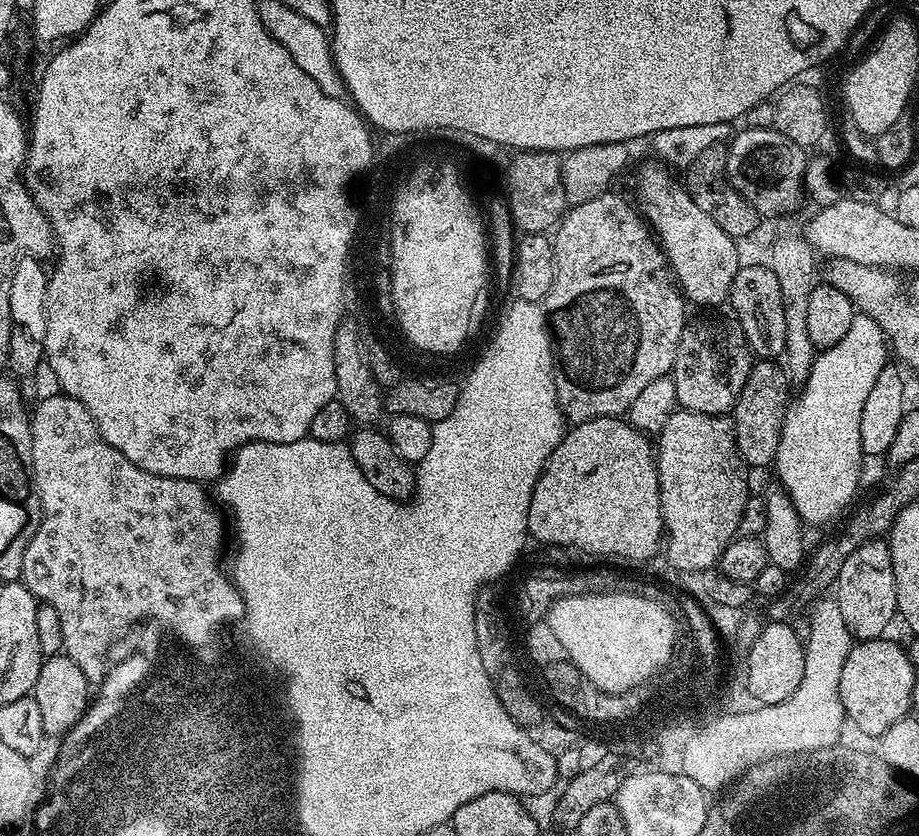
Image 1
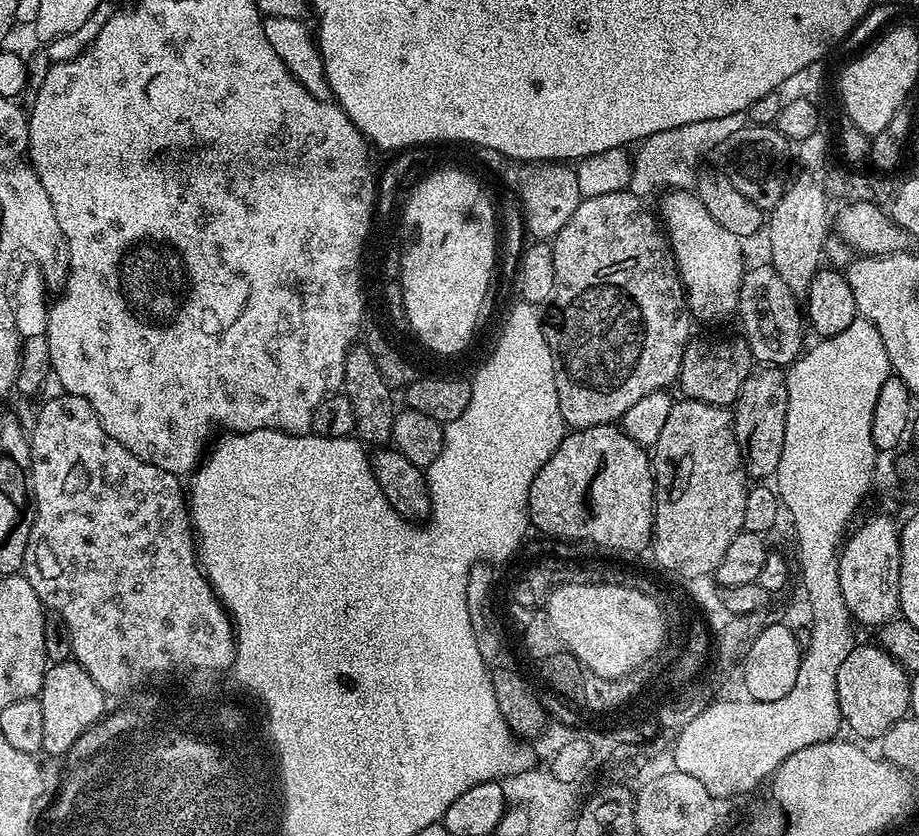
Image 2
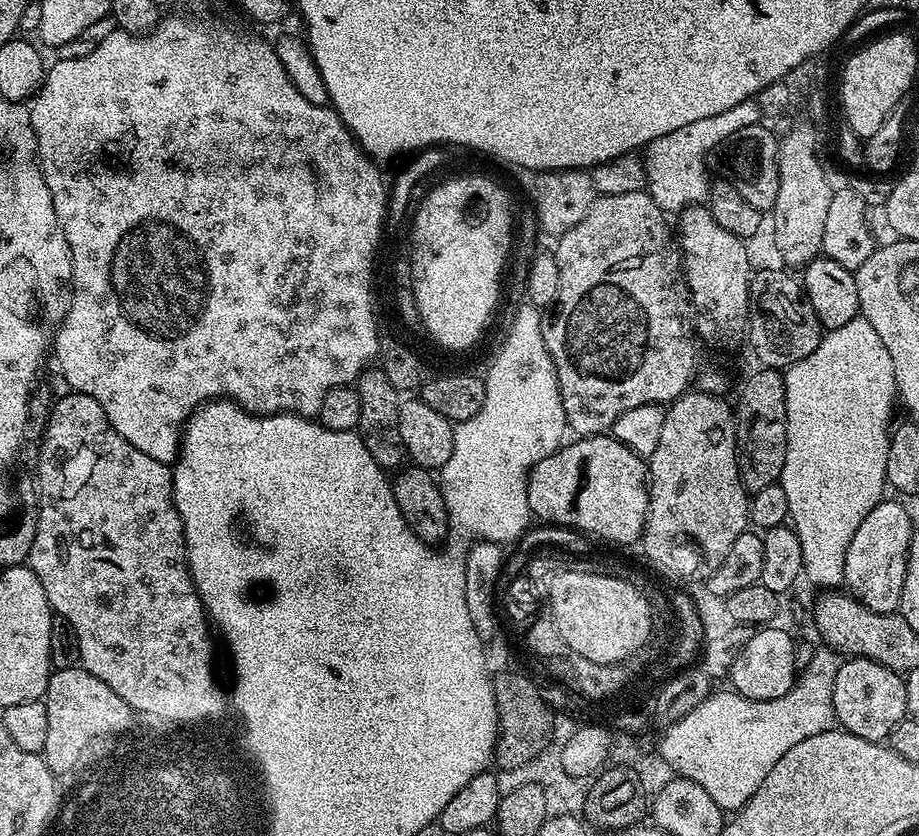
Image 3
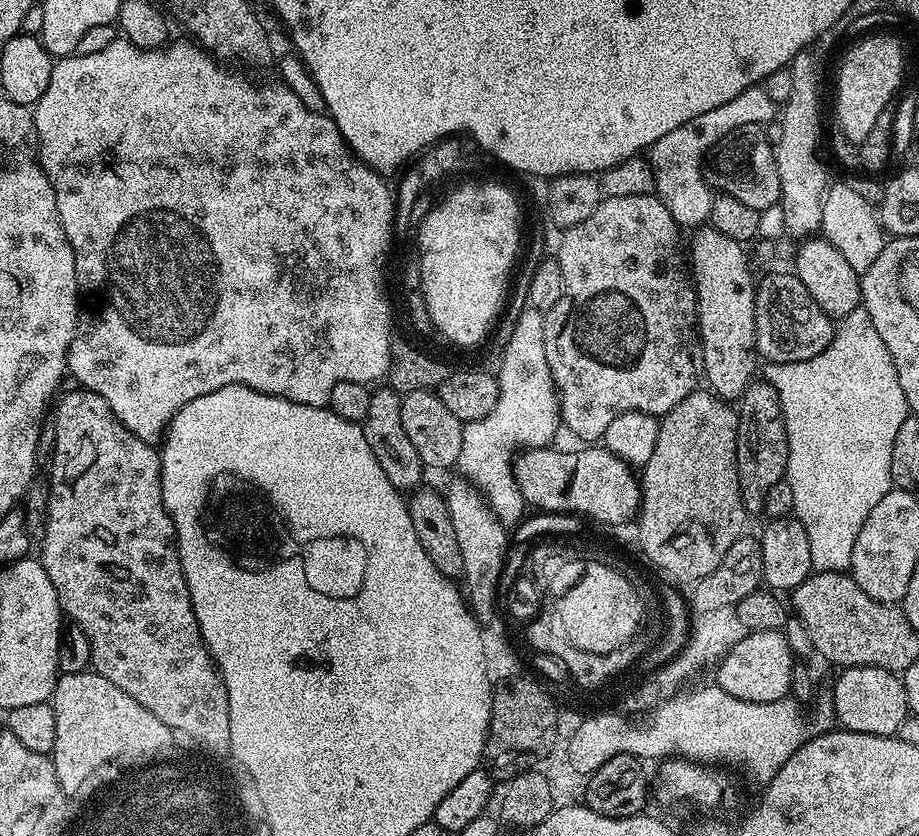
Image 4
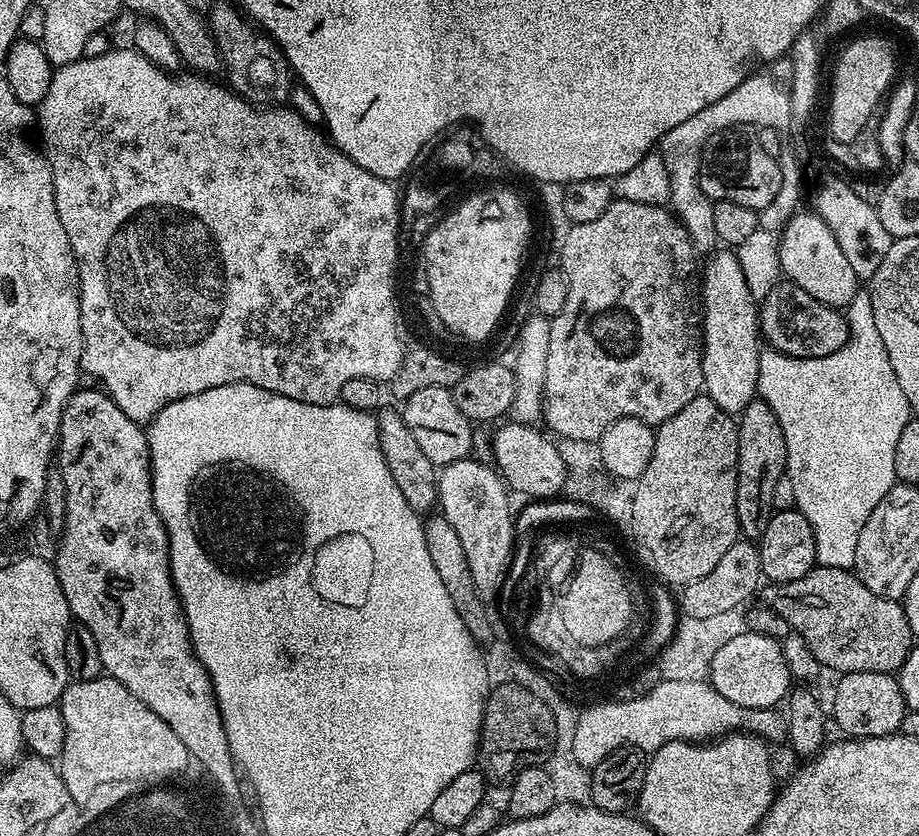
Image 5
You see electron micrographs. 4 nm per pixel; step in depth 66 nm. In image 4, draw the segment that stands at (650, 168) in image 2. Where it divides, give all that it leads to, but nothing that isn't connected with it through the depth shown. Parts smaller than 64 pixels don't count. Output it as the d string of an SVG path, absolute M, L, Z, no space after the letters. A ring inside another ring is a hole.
M724 106L715 107L704 114L692 118L690 122L683 123L675 130L670 130L669 134L664 134L658 142L652 144L648 150L648 159L653 170L654 192L669 210L671 217L680 227L694 230L703 227L712 215L713 189L703 175L704 160L709 152L728 133L740 129L739 124L724 124Z

